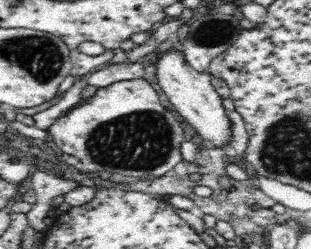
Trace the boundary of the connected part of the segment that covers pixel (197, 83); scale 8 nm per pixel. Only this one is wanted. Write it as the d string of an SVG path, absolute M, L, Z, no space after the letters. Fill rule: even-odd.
M177 45L164 53L155 54L158 59L156 60L156 77L158 78L161 90L167 95L169 102L173 105L175 111L178 111L182 116L185 124L192 127L196 134L199 135L201 140L209 141L213 148L229 147L232 140L231 127L227 112L223 107L222 96L214 89L213 83L209 79L208 73L200 73L195 71L193 67L187 64L183 53Z

